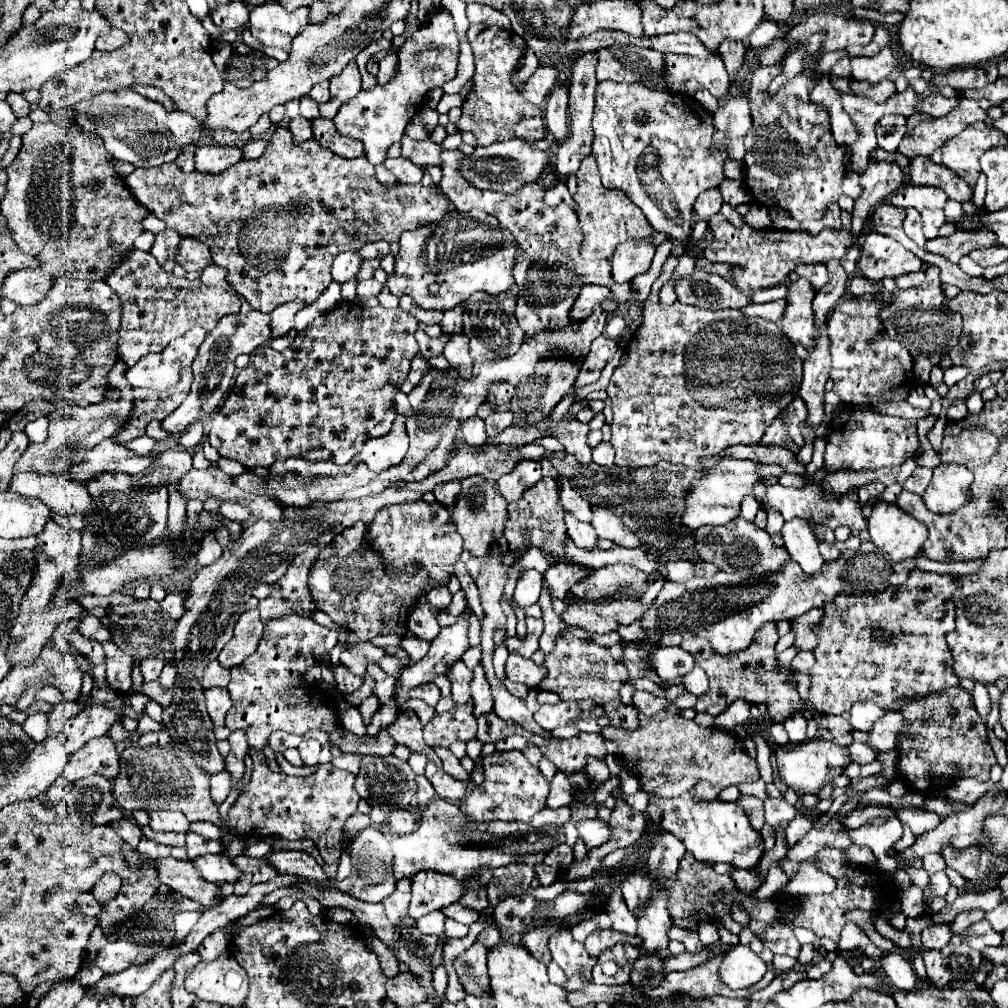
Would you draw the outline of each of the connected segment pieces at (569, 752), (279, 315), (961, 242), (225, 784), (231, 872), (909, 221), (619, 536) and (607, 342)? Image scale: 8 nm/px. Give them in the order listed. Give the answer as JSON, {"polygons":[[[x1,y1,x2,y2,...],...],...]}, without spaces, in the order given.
{"polygons":[[[580,732,570,740,550,740,550,738,540,738,536,734,528,734,528,736,544,752,544,756,556,766,556,770,564,772,566,776,574,772,584,772,590,756,598,760,606,760,608,756,604,738,596,732,594,734]],[[290,302,290,304,282,304,280,308,276,308,276,310,270,314,270,318,272,318,272,328,276,330,276,338,294,328,294,314,296,314,298,310,302,310,302,308,304,308,304,304]],[[956,230,950,236,938,236,926,242,926,250,940,254,944,258,948,258,950,262,958,264,958,260,962,256,966,256,968,252,972,252,974,248,988,248,996,244,996,236,988,230,978,230,978,232,962,232]],[[220,772,210,778,210,794,212,794,214,806,220,806,226,800,226,796,230,794,230,778,226,774,228,772]],[[216,854,216,856,202,856,202,858,194,858,190,860,200,872,202,878,214,884,222,884,222,882,236,882,238,880,238,870,232,866,232,860,224,854]],[[906,208,906,220,904,220,904,226,902,228,908,234,908,238,912,238,916,244,924,246,926,238,924,238,922,228,920,228,920,214,914,208]],[[594,506,592,512,594,516,590,524,594,526,600,538,608,538,616,542,618,546,640,546,640,540,634,534,628,534,624,522,620,522,620,518,616,518,614,512,610,512,608,508,600,508,600,506]],[[598,336,594,342,592,342,592,348,590,348,590,354,586,356,584,364,582,364,582,372,578,374,578,380,575,382,576,387,581,387,582,384,592,384,600,378,604,366,608,364,608,360,616,354,618,350,618,342,616,340,610,340,608,336]]]}

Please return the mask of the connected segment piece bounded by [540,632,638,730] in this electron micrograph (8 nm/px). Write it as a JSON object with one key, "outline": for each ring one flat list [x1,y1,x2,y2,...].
{"outline":[[562,632,556,638,554,652,544,656,544,666,548,670,546,678,540,682,540,690,550,690,560,694,562,700,580,700,580,698,594,698,602,702,606,714,610,717,610,723,614,726,622,726,628,729,638,727,638,711,631,705,618,702,618,688,624,678,628,678,628,672,624,664,618,664,606,646,598,646,592,642,582,642,574,638,570,632]]}

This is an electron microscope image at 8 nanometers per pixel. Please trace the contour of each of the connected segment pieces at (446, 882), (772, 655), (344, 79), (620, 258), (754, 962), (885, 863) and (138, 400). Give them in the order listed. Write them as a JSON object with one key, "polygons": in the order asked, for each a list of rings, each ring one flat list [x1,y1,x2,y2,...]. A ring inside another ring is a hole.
{"polygons":[[[422,870,412,880,412,902,408,914,412,918,420,918,428,912,442,910,454,902,460,902,466,894,462,882,448,874]],[[766,624,758,630,752,646,746,648,746,652,734,652,728,656,720,656,718,652,714,652,710,648,698,650,694,654,694,658,696,658,696,664,708,674,710,690,698,698,696,712,706,712,706,714,718,716,738,698,752,702,752,704,770,706,768,712,774,722,782,722,790,712,802,710,804,702,800,700,800,696,796,692,796,682,790,680,790,676,786,676,786,670,776,668,776,652,774,652,776,642,778,642,776,624],[748,656,750,656,750,664,746,664]],[[352,60,350,64,346,64,346,68,342,70,342,74,332,76,330,78,330,102,326,106,320,106,322,116,332,118,336,114,336,108,342,106,346,100,354,98,360,92,360,70,356,60]],[[654,232,648,240,628,240,618,244,612,256,612,280,616,284,630,282,634,276,646,272,654,258,656,244,666,240,664,232]],[[742,944,732,946,720,964,722,982,726,982,732,990,756,984,766,974,766,970,768,970,766,962,758,954,754,954,748,946]],[[888,816,882,826,862,824,860,828,842,826,842,830,848,834,852,844,872,848,874,856,878,858,878,864,880,864,882,872,888,872,888,870,892,872,894,870,894,860,888,856,888,850,894,846,896,840,902,838,902,832,904,832,902,822,896,816]],[[190,368,182,370,182,382,174,392,168,392,168,394,158,394,156,390,148,390,148,388,132,388,132,394,134,394,132,424,126,432,118,434,118,442,144,436,148,422,164,420,170,412,174,412,174,408,178,408,188,394,190,378,192,378,192,370]]]}

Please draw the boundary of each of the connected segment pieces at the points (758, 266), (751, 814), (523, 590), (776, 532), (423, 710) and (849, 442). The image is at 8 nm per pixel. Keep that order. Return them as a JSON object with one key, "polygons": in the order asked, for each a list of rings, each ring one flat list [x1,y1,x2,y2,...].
{"polygons":[[[716,214,708,220,712,242,704,248,704,256,712,262,732,264,732,282,742,292,752,294,766,286,786,284,788,274,796,270,800,264,826,264,830,260,840,260,846,254,846,248,856,244,856,238,848,234,848,230,822,230,816,236,804,232,788,232,788,230,754,230,750,226,736,228,722,214]],[[740,796,736,802,744,808,746,816,750,818,752,828,760,832,762,826,764,826,764,808,762,808,762,800,760,800,760,798,754,798,754,796]],[[524,570,518,578,516,584,516,592,514,592,514,600,520,608,532,606,534,602,538,602,542,592,542,574,536,570]],[[768,508,766,510,768,512,768,526,766,526,766,532,770,534,770,538,772,538,772,542,776,544,776,546,784,546,782,544,782,526,784,526,784,518,782,518,782,514,778,512,778,510,772,510,772,508]],[[414,698,414,700,410,700,410,702,406,704,406,708,408,708,408,710,414,710,414,712,418,714,418,718,422,720,422,724,428,724,428,722,434,718,434,708,428,706,424,700]],[[840,300,826,322,832,356,830,380,834,382,834,392,840,396,844,408,832,421,826,440,824,466,830,472,896,466,918,448,916,422,909,423,902,417,878,414,872,409,871,398,874,396,882,402,906,400,908,388,902,384,914,384,910,352,898,340,878,336,884,328,878,318,878,308,878,302]]]}

